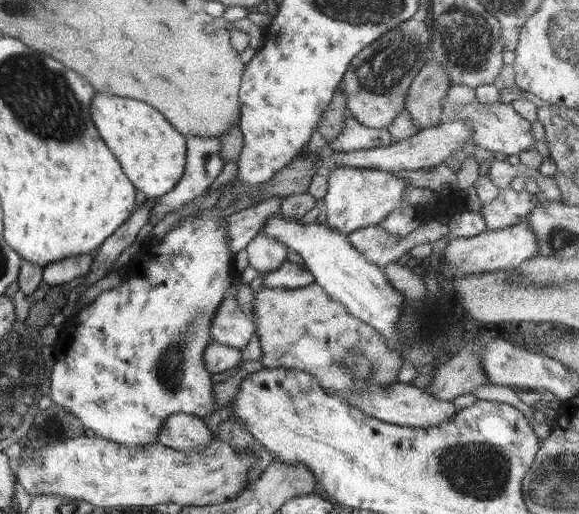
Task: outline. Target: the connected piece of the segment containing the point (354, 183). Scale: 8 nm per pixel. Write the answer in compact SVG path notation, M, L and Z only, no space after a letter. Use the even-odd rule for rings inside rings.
M339 167L327 174L329 187L322 201L327 207L326 224L347 235L356 229L377 225L405 202L405 187L411 186L409 180L391 175L377 169L359 167Z

